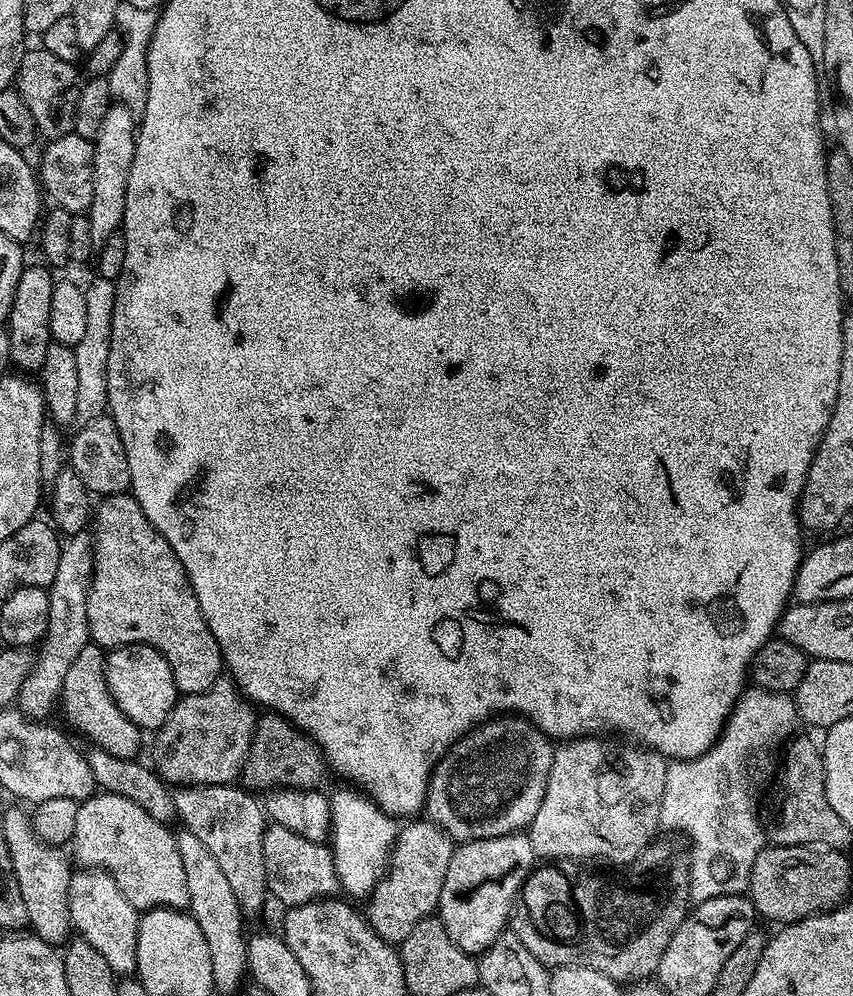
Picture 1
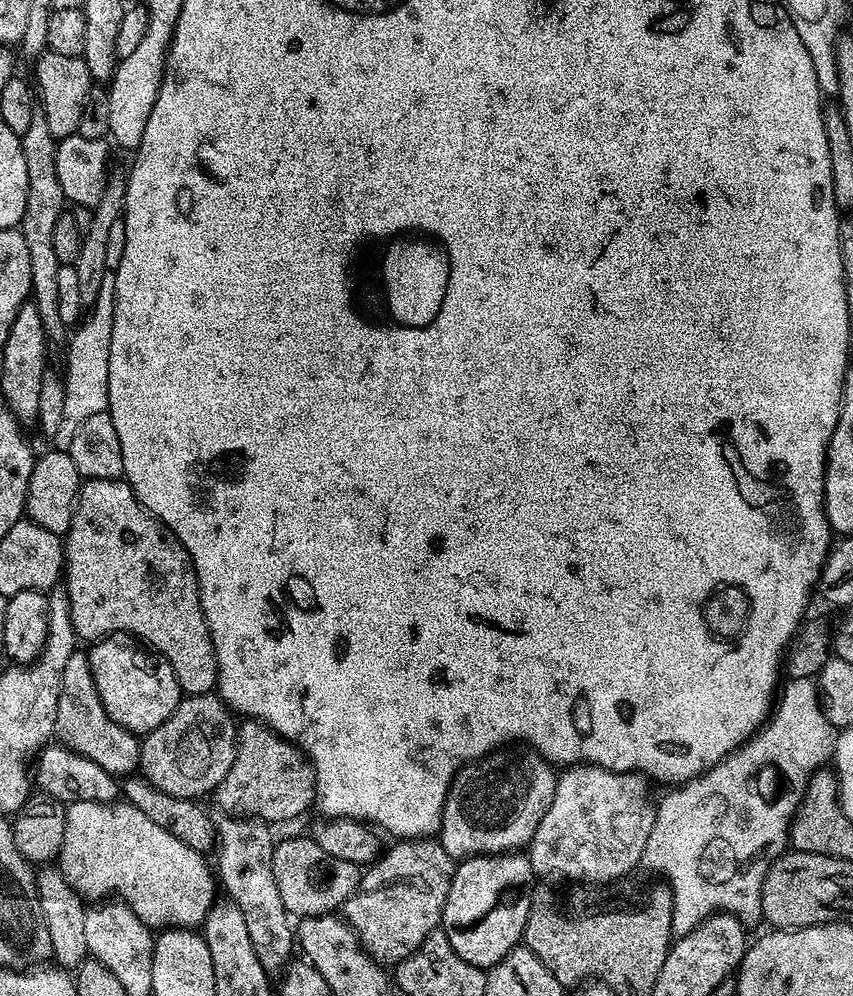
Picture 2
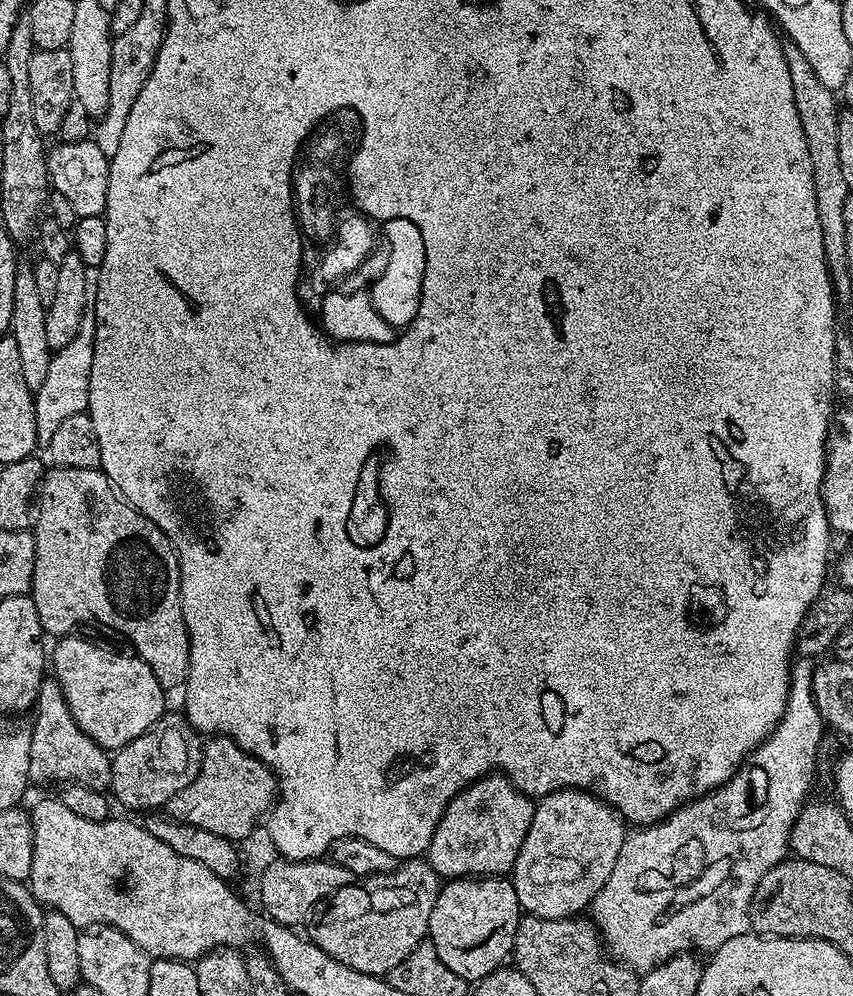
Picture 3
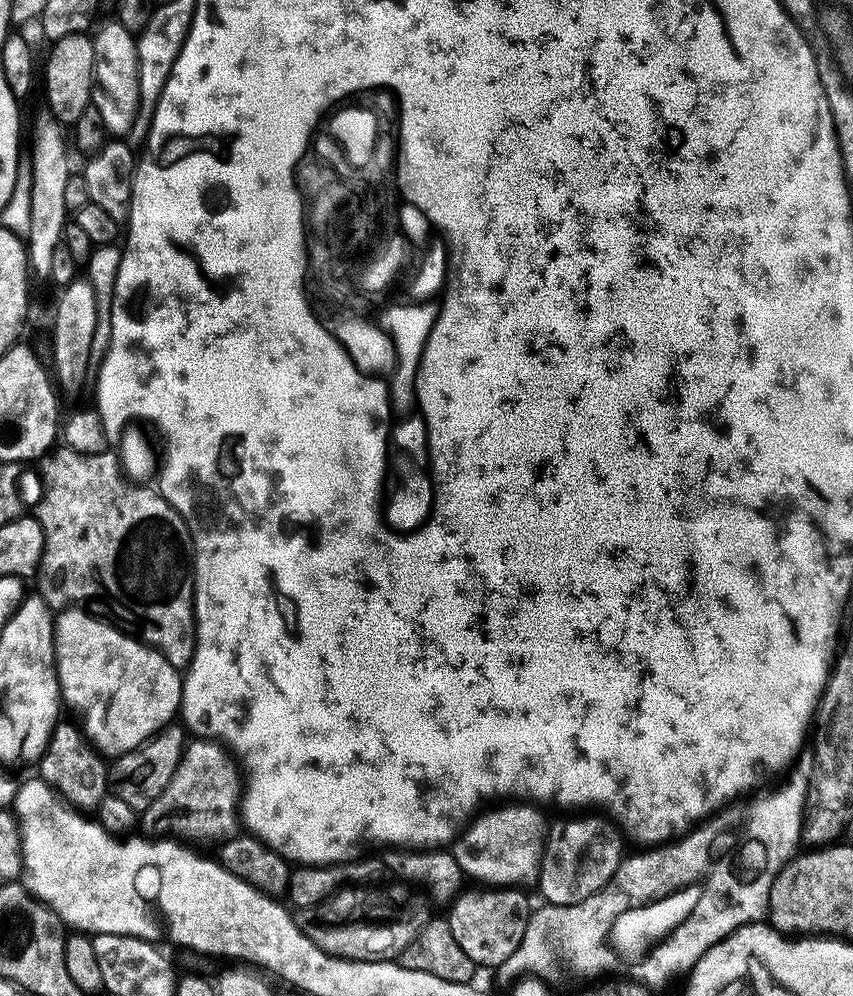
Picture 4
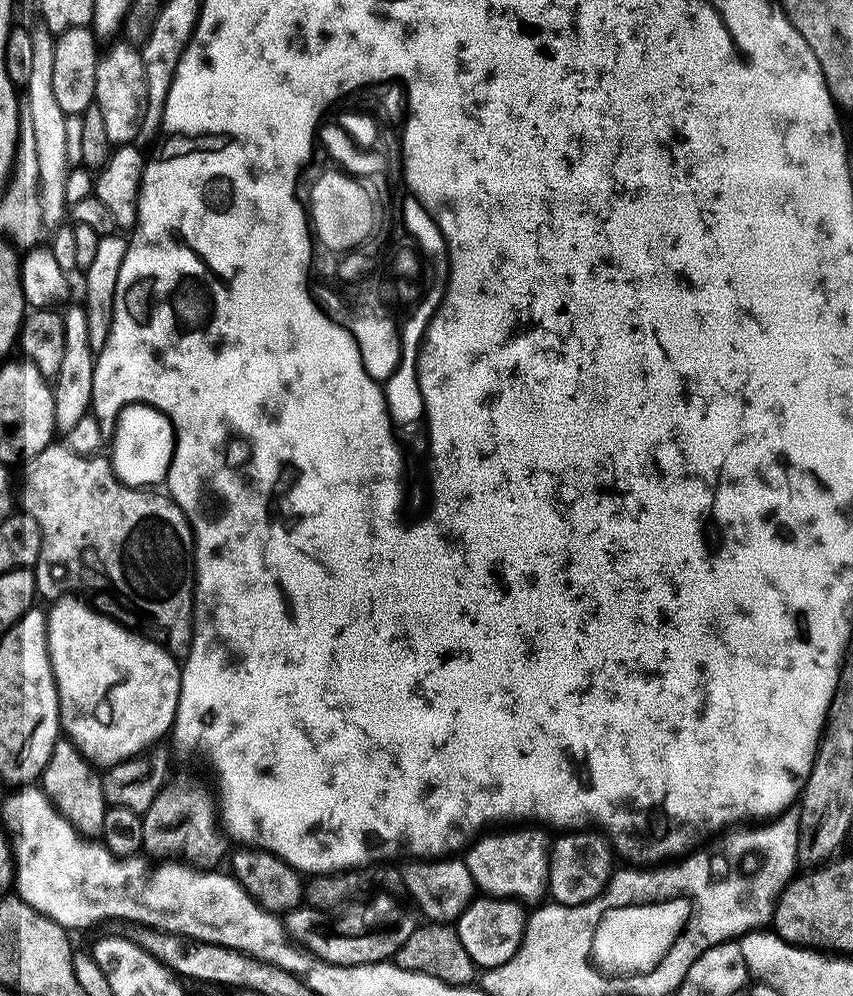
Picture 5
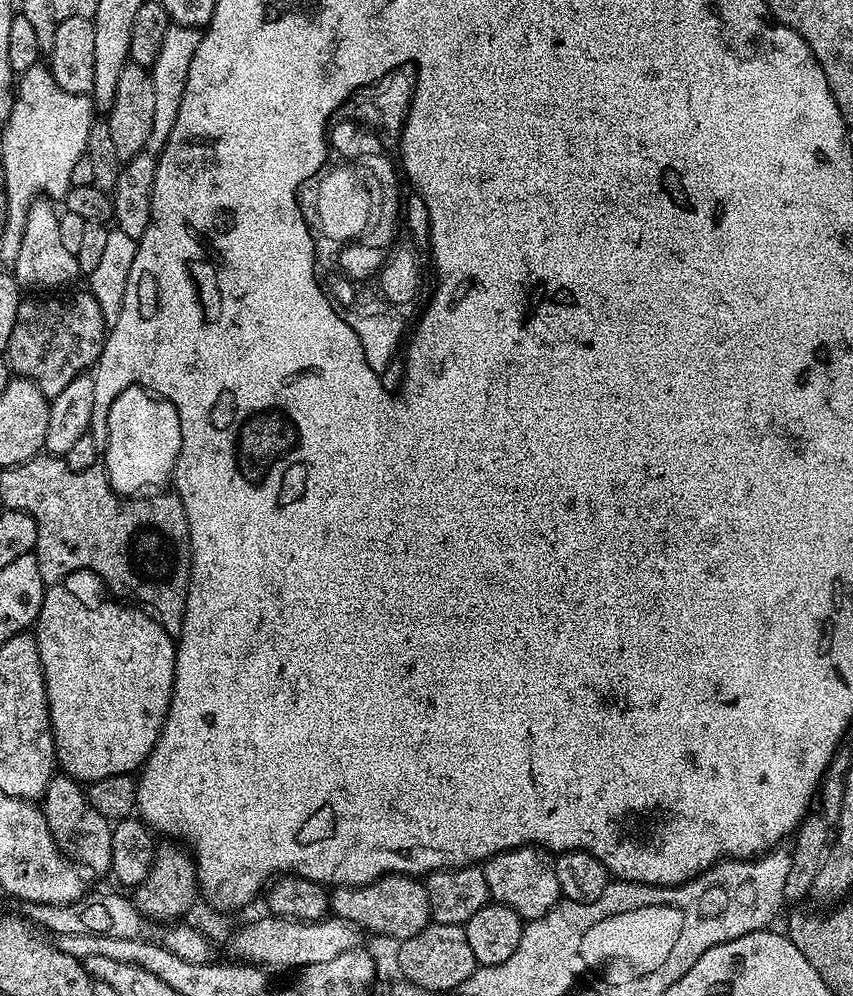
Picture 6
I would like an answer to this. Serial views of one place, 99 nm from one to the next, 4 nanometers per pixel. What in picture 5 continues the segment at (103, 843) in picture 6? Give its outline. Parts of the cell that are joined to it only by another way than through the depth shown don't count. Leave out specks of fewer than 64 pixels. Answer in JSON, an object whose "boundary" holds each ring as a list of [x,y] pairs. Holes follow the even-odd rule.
{"boundary":[[[66,738],[57,740],[54,750],[50,754],[50,762],[46,762],[44,774],[40,777],[38,784],[48,801],[60,812],[62,818],[84,838],[99,837],[103,830],[103,818],[106,811],[104,795],[102,794],[101,773],[97,771],[90,761],[81,755],[80,751]]]}

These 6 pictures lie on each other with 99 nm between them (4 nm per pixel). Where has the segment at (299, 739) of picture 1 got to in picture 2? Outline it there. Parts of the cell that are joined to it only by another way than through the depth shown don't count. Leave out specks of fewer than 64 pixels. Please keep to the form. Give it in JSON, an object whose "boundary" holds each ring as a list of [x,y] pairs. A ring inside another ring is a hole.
{"boundary":[[[248,718],[239,725],[234,766],[230,766],[230,774],[217,786],[214,800],[217,805],[236,802],[236,814],[246,810],[246,818],[277,826],[283,820],[298,819],[308,807],[315,805],[316,771],[295,744],[281,738],[260,720]]]}

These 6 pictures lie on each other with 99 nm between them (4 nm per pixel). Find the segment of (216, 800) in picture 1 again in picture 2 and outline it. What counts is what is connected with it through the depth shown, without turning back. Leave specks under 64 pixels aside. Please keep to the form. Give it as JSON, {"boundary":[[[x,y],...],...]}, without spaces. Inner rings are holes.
{"boundary":[[[224,814],[221,817],[221,820],[215,821],[218,843],[214,849],[214,868],[219,883],[223,891],[224,888],[228,891],[227,899],[236,904],[245,916],[247,933],[262,968],[269,976],[279,975],[294,954],[294,924],[282,906],[278,882],[274,882],[272,855],[276,844],[272,840],[273,829],[263,820],[239,814]]]}

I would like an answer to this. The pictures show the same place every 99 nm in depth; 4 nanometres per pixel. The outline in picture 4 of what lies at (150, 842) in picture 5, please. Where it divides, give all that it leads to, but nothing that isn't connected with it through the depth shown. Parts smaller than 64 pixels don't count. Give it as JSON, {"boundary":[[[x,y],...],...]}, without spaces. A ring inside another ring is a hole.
{"boundary":[[[196,738],[194,742],[189,741],[185,745],[184,751],[181,753],[179,766],[176,767],[173,778],[166,786],[166,790],[162,792],[150,804],[144,808],[140,814],[140,828],[143,828],[143,833],[150,834],[160,821],[166,821],[174,814],[176,814],[181,804],[188,804],[190,810],[210,810],[214,806],[218,806],[218,802],[232,802],[232,794],[234,794],[234,780],[230,780],[226,768],[230,765],[230,758],[227,758],[227,751],[219,744],[204,738]]]}

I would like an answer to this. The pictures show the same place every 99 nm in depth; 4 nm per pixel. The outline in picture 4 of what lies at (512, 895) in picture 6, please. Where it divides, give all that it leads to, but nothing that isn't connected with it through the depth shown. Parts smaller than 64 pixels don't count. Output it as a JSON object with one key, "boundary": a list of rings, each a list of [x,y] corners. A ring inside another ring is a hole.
{"boundary":[[[524,802],[509,804],[512,804],[509,808],[496,808],[493,812],[481,811],[461,831],[450,848],[465,877],[472,879],[473,876],[484,886],[535,885],[540,879],[540,860],[544,857],[546,839],[544,816],[539,807]]]}

